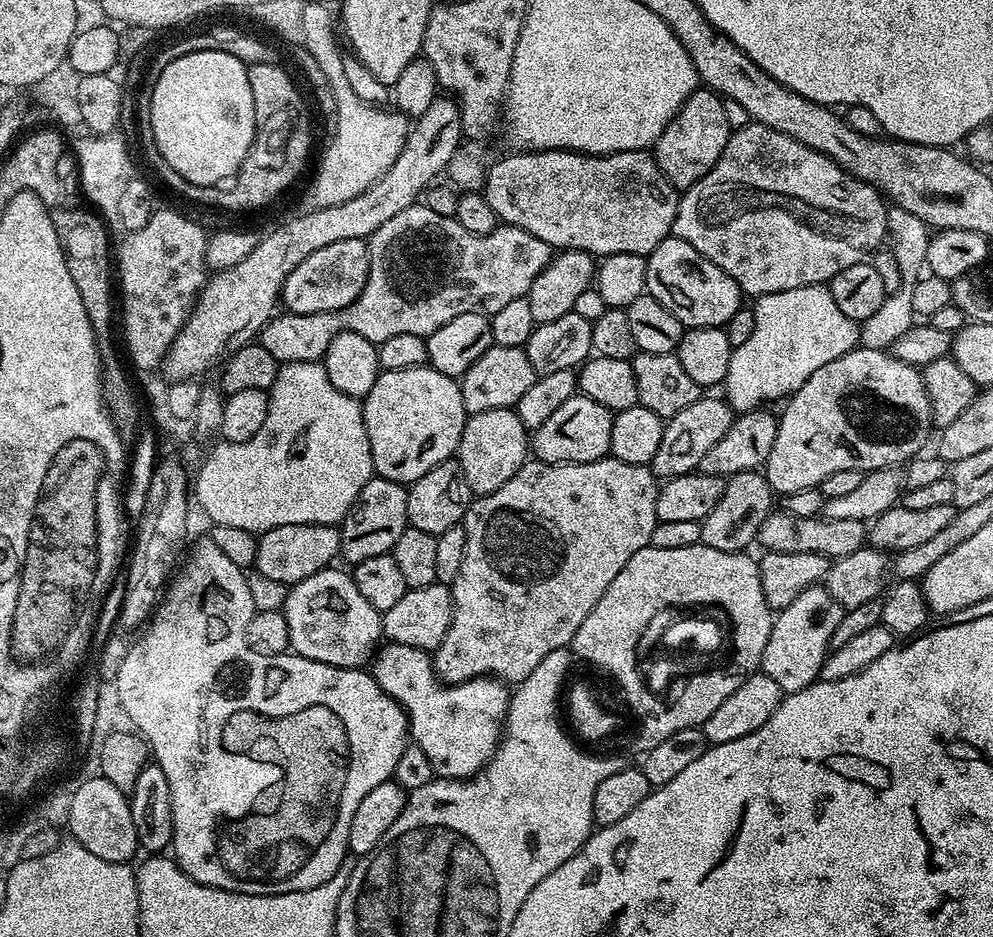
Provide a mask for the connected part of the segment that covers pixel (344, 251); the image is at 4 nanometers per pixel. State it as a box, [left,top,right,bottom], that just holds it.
[283,238,368,312]

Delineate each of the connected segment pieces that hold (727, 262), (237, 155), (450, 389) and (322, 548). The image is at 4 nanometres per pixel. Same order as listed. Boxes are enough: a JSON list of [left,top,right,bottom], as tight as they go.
[[671,122,889,298],[150,49,256,186],[362,366,466,485],[255,524,340,586]]

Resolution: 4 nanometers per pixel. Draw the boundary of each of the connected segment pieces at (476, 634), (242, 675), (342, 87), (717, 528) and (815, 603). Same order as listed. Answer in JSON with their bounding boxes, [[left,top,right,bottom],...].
[[431,458,660,686],[118,538,410,894],[302,3,410,208],[700,471,774,552],[760,586,844,693]]

